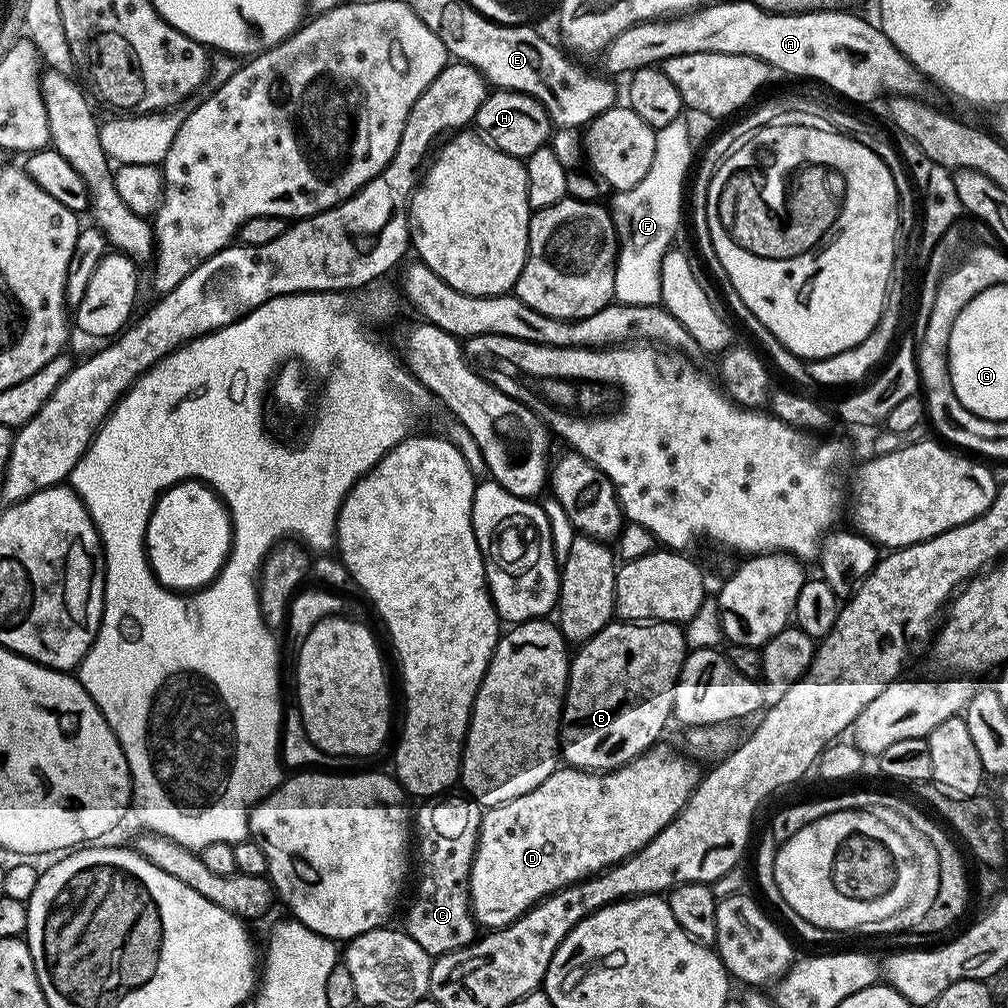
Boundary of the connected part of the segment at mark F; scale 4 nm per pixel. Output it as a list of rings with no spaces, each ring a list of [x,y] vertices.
[[[679,118],[657,129],[654,159],[646,177],[637,186],[616,192],[611,197],[618,243],[614,278],[614,298],[617,303],[634,306],[661,303],[661,262],[678,232],[682,218],[682,184],[687,183],[686,174],[691,173],[695,161],[690,130],[684,121]]]

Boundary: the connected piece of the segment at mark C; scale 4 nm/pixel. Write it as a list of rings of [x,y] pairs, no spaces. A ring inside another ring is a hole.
[[[452,795],[429,799],[414,812],[414,856],[416,852],[420,865],[416,868],[416,893],[402,928],[433,958],[456,948],[465,948],[478,936],[472,901],[468,899],[468,875],[474,862],[484,812],[482,805],[467,795]]]

